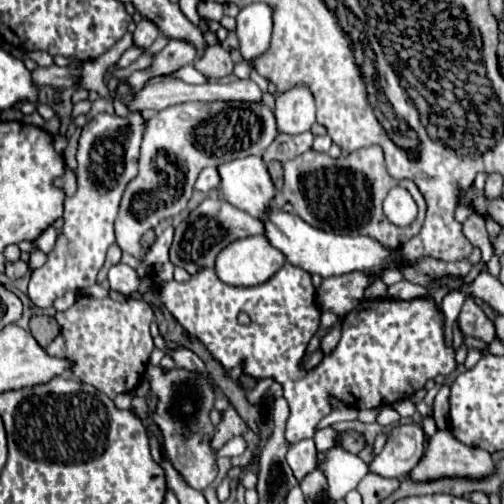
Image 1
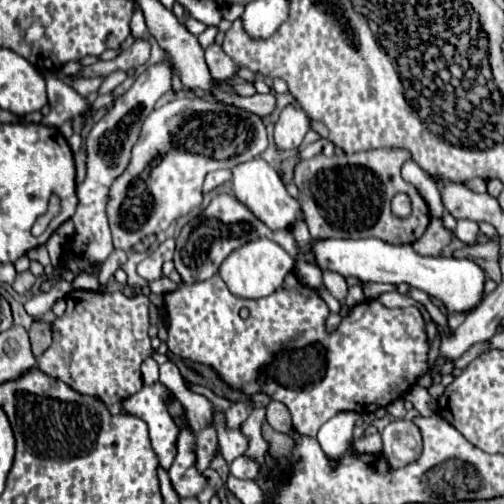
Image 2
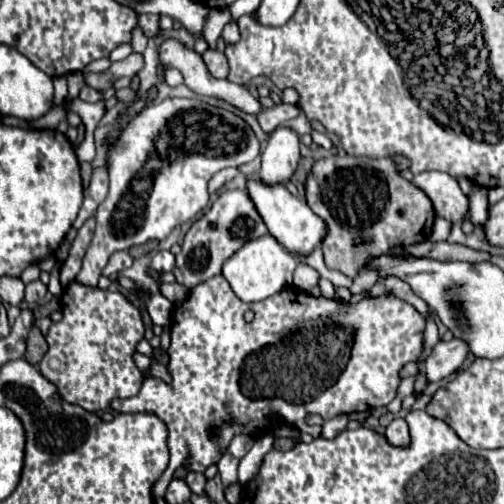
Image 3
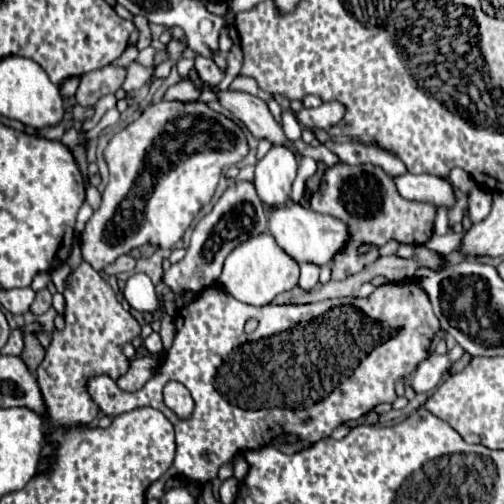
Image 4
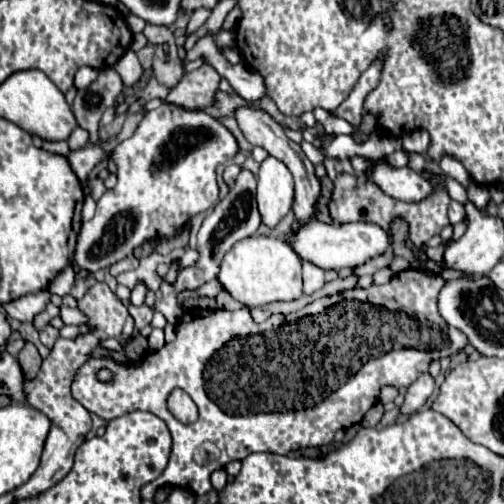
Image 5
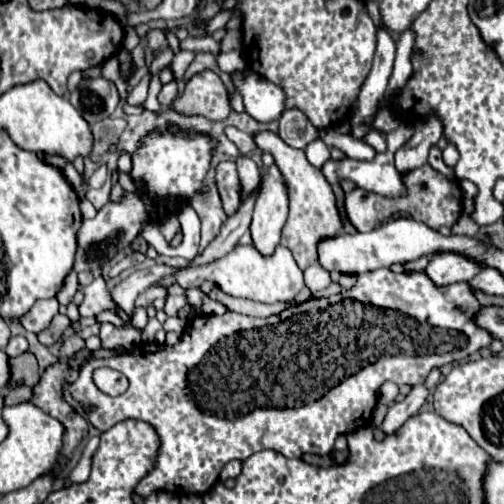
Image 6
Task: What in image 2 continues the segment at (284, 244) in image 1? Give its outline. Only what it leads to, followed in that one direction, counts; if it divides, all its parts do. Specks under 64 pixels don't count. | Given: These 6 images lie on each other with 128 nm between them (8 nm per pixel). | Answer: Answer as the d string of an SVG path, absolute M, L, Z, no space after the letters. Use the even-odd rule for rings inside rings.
M326 238L326 240L312 240L310 246L316 258L316 266L320 270L338 272L342 276L354 276L362 282L386 282L386 284L406 282L412 288L420 288L426 294L442 300L450 314L472 310L482 300L486 276L484 276L484 270L472 260L444 258L444 256L428 258L428 256L416 254L410 244L394 246L378 238L360 238L360 240Z

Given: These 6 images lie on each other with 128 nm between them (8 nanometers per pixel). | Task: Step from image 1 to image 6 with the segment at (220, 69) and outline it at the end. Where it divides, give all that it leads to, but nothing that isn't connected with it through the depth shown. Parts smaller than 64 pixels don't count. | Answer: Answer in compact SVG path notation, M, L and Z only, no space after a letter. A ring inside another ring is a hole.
M212 70L194 74L180 98L174 98L172 108L182 114L200 114L210 120L226 120L230 114L230 102L226 86Z

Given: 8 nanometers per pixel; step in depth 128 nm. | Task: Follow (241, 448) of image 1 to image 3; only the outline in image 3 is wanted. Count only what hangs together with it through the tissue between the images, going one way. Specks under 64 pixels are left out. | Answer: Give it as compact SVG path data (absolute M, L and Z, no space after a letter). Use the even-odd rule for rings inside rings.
M189 471L185 480L194 494L202 494L204 492L206 478L203 473Z

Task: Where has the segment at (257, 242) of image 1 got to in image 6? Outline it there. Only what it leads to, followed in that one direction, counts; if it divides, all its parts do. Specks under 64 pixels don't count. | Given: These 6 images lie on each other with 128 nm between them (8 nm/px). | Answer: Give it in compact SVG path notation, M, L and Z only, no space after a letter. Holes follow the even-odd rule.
M238 244L230 254L226 254L220 260L214 260L212 264L180 270L176 276L162 278L158 284L166 288L168 284L178 282L182 288L198 288L204 280L216 282L220 290L224 290L226 294L230 294L234 298L248 298L248 300L256 300L256 302L264 302L264 304L294 300L296 294L304 288L302 270L298 268L296 260L292 258L292 252L280 244L276 246L274 254L270 254L270 256L262 256L254 248L254 244L248 244L248 246Z

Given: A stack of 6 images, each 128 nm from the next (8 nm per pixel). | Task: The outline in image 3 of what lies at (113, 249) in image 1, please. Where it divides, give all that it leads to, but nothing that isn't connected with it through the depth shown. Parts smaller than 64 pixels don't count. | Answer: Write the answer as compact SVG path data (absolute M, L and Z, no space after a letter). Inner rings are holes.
M122 250L122 252L114 252L104 268L104 276L110 276L110 274L118 274L122 272L124 268L130 268L132 266L132 256L128 250Z

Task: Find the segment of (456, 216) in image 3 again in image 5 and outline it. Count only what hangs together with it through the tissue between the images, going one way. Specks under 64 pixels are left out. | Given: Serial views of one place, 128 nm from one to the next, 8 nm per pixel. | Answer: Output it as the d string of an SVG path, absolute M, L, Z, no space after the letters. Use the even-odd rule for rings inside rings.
M380 162L370 170L370 176L388 196L402 202L420 202L434 192L432 182L410 168L392 168Z

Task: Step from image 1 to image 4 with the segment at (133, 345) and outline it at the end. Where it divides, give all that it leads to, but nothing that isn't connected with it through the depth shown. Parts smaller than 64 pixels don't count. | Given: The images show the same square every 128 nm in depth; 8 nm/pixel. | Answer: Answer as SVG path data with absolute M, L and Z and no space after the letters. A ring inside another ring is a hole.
M82 262L66 278L64 300L66 326L64 330L52 332L46 358L36 370L50 416L50 430L58 426L66 428L76 424L90 424L100 414L98 404L88 394L88 378L106 374L112 380L118 380L122 374L126 374L130 362L122 354L122 346L140 334L140 324L136 318L124 310L110 284L88 262Z

